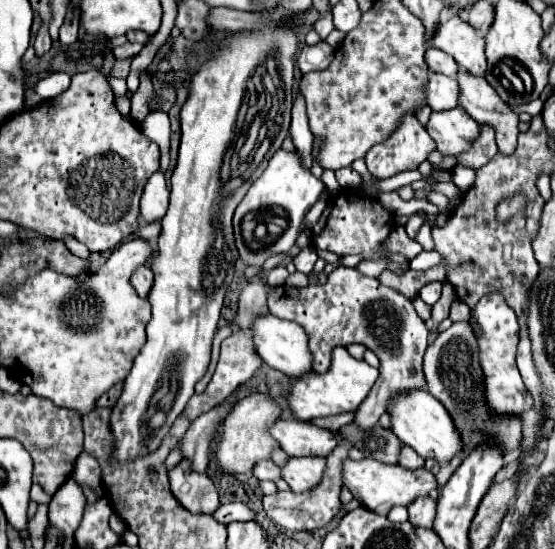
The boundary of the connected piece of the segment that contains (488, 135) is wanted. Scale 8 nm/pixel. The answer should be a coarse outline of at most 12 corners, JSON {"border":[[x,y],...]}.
{"border":[[483,125],[469,151],[457,163],[479,169],[497,153],[495,131]]}

